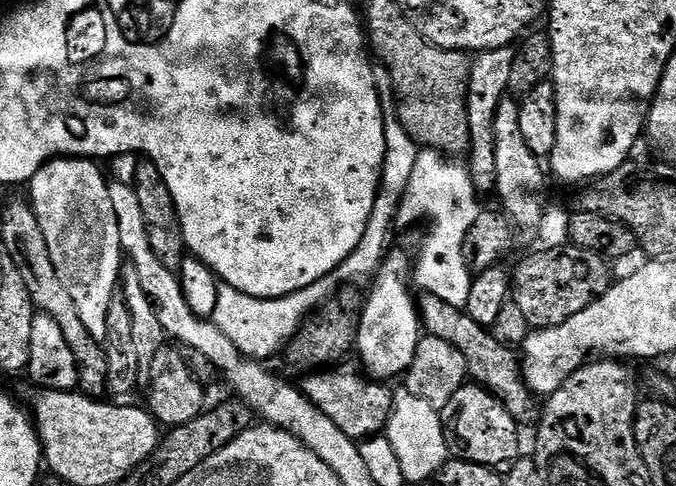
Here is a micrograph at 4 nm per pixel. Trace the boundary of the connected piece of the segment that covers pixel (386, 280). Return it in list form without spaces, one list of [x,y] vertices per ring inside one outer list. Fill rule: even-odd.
[[[389,251],[384,263],[374,277],[376,285],[364,304],[364,312],[358,316],[355,351],[360,351],[360,360],[364,363],[363,371],[369,377],[381,382],[391,381],[391,376],[403,377],[414,362],[418,342],[422,338],[422,317],[417,301],[408,293],[410,277],[414,272],[414,260],[404,252]]]

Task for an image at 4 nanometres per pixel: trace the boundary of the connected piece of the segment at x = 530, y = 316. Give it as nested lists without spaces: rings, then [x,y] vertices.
[[[575,246],[548,248],[528,256],[510,272],[512,282],[511,299],[526,314],[529,329],[562,326],[574,314],[586,310],[614,283],[614,276],[608,273],[609,261],[590,250]]]

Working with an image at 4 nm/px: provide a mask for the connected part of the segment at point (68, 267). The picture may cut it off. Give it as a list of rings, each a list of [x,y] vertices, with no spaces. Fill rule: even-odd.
[[[57,158],[43,164],[30,181],[30,203],[46,234],[50,259],[62,286],[70,290],[86,330],[96,340],[106,338],[106,314],[118,292],[122,267],[122,249],[118,238],[118,214],[110,202],[109,177],[95,159]]]

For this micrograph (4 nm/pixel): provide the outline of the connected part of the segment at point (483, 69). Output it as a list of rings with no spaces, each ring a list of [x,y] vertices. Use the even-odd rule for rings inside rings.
[[[507,47],[502,49],[490,49],[488,52],[479,53],[471,61],[472,69],[470,70],[470,78],[468,79],[468,97],[466,98],[466,122],[470,128],[470,142],[472,145],[469,146],[468,151],[466,153],[466,167],[468,173],[472,176],[472,185],[476,187],[477,193],[484,194],[484,192],[491,193],[493,189],[496,187],[496,171],[494,170],[494,114],[498,110],[498,106],[502,103],[503,100],[509,95],[510,89],[508,87],[508,83],[510,82],[510,73],[512,73],[514,67],[514,58],[516,57],[516,48],[515,47]]]

